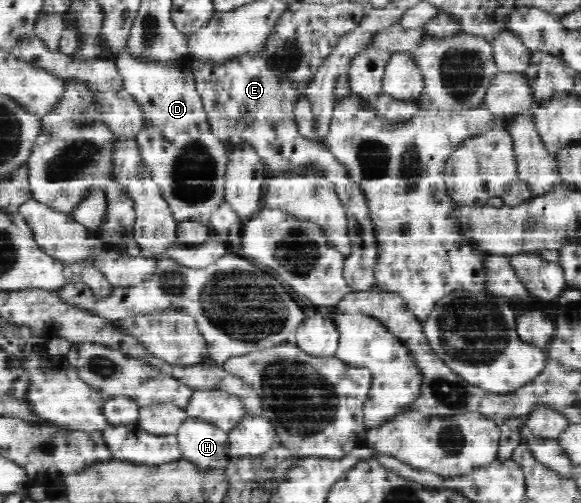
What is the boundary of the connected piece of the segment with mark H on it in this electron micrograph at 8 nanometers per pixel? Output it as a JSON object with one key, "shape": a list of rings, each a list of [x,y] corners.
{"shape":[[[187,418],[177,431],[182,459],[203,472],[225,472],[232,455],[228,452],[227,432],[210,421]]]}

